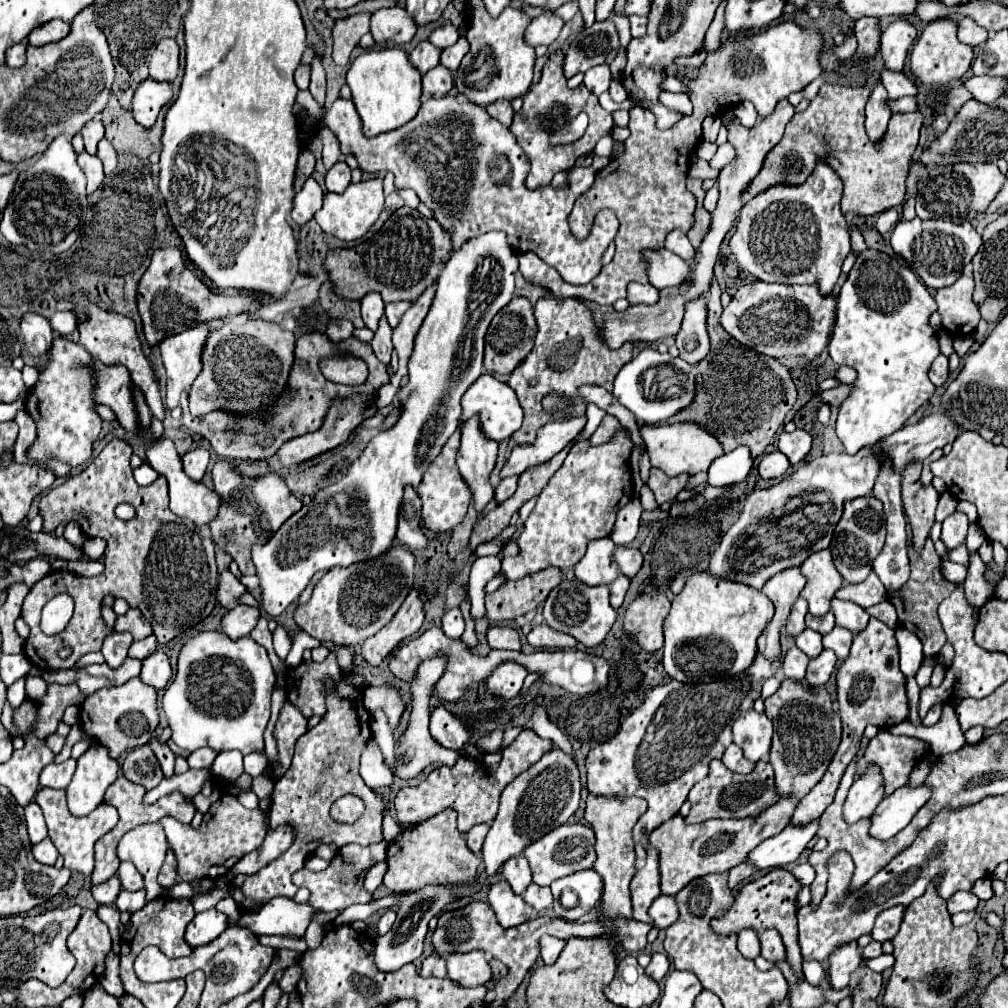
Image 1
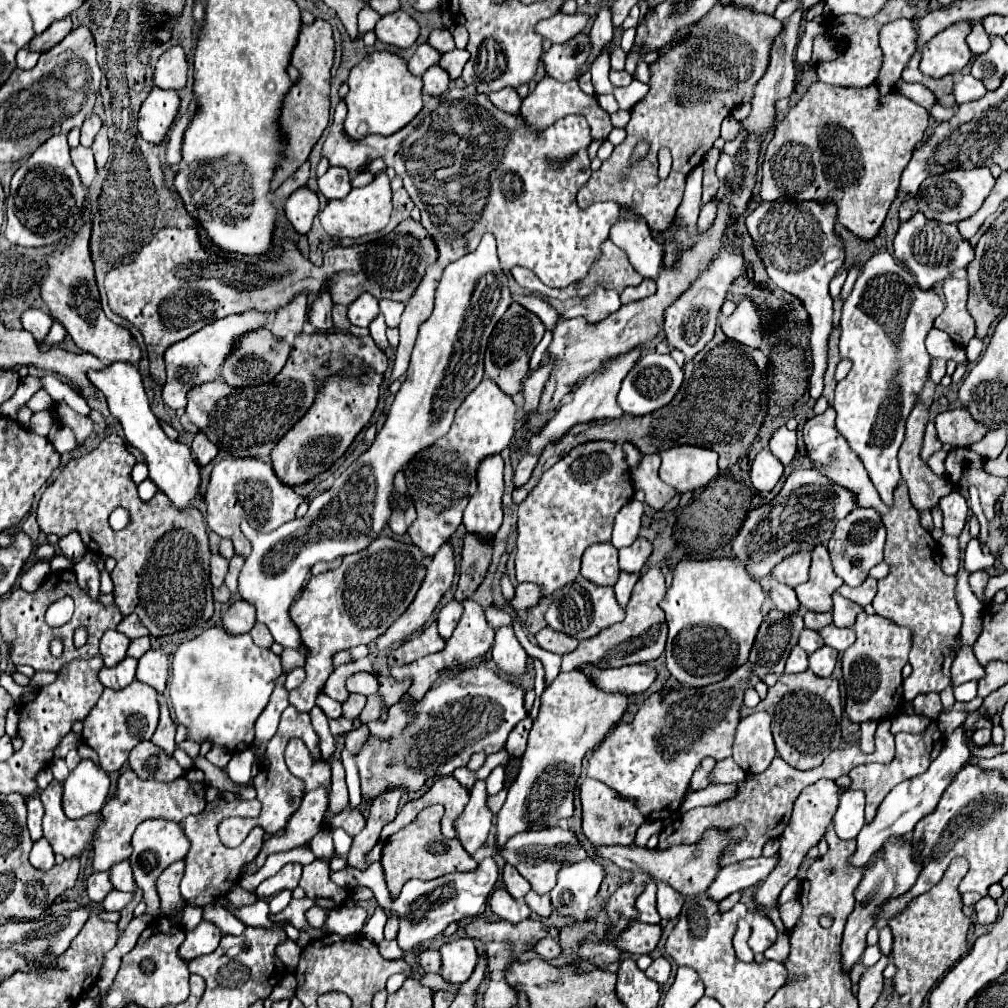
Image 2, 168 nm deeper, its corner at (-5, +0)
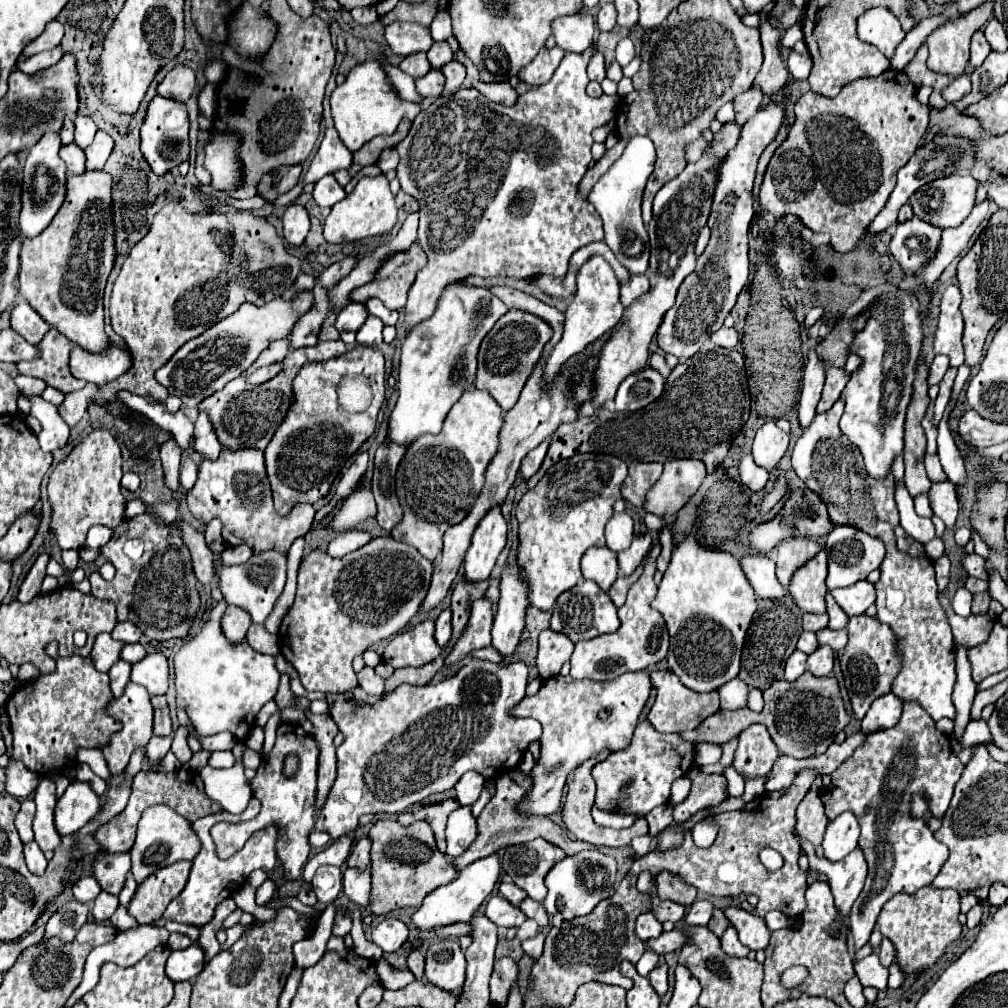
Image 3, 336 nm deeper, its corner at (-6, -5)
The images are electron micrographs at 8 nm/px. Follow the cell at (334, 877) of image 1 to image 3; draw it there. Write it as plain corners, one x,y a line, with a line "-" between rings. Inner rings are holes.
351,831
349,834
343,834
340,836
334,844
330,845
323,852
319,852
317,856
313,856
307,864
305,864
305,870
303,870
303,880
307,884
311,884
317,868
326,865
333,865
340,867
351,851
351,845
356,839
356,831

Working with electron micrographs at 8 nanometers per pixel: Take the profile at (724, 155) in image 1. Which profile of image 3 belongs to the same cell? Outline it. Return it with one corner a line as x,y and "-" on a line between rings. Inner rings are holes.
753,88
735,98
736,122
740,128
747,122
749,116
753,116
757,112
757,106
761,106
761,102
763,102
761,92
753,90

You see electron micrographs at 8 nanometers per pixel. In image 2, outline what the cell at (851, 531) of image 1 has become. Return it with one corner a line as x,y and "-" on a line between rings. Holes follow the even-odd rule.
856,507
852,513
848,513
848,517
844,517
844,521
840,521
840,525
836,525
828,541
828,551
836,575
840,575
842,581
846,581
846,585
850,587
862,585
864,579
868,577
868,571
882,561
884,539
886,539
886,531
880,521
880,515
874,509

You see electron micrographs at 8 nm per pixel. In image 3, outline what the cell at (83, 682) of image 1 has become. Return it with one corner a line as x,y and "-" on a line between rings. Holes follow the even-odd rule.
119,660
117,664
113,664
113,668
109,670
113,698
121,698
121,694
123,694
125,686
129,684
129,676
131,676
131,664
129,664
129,662

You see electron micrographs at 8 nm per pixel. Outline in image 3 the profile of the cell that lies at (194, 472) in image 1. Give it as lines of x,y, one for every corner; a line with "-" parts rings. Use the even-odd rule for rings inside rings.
199,414
195,422
195,434
193,434
193,448
199,452
203,458
215,460
221,454
221,444
217,442
217,436
213,434
213,426
209,422
207,414

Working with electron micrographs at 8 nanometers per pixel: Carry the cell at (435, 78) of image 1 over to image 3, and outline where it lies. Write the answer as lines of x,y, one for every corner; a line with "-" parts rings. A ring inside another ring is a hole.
431,70
429,74
421,76
415,80
417,92
425,98
425,96
441,96
443,86
445,86
445,76
439,70

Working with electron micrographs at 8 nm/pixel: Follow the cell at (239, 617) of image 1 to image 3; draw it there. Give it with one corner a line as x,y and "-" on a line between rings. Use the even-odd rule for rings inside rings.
227,606
225,614
221,618
221,628
223,628
223,634
231,642
243,642
249,626
251,626
249,612
245,612
243,608
237,608
237,606

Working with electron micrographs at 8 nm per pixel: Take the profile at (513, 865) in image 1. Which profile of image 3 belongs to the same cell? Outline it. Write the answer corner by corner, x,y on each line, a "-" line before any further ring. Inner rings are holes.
503,876
501,878
501,882
499,882
499,894
505,898
505,900
509,900
513,906
519,906
521,902
523,902
523,898
527,896
525,894
525,890
521,890
513,880
511,880
511,876

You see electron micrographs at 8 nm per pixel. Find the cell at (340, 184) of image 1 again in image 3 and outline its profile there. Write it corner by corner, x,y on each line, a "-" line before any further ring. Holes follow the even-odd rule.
333,174
321,178
321,180
315,184
315,190
313,190
315,202
317,202
319,206
323,206
323,208
325,208
325,206
327,206
327,208
335,206
335,204
341,202
345,196
347,196
347,194
345,194
343,186
333,178

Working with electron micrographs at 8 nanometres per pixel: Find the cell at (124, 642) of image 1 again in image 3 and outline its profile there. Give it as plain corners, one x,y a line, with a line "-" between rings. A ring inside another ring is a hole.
99,634
95,640
95,646
93,646
93,652
91,652
91,660
93,660
95,668
99,672
107,672
119,660
123,646
125,644
113,640
111,634

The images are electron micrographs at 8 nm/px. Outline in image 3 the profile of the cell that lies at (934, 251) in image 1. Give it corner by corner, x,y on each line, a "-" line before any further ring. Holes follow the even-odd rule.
919,218
897,224
897,230
891,238
891,254
909,274
919,274
927,262
937,254
941,242
941,228
929,226

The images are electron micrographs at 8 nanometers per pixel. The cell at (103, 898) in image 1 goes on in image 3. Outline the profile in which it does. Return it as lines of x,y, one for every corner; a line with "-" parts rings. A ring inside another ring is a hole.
85,876
73,884
73,894
83,904
93,904
93,900
101,894
101,886
93,876

